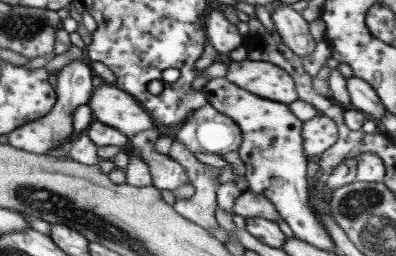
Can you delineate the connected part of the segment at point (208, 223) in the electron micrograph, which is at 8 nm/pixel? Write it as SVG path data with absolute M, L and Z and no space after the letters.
M174 137L167 154L185 168L190 183L196 189L191 198L176 199L172 208L186 220L207 230L219 227L215 217L215 209L218 207L216 192L219 185L214 175L215 167L200 162Z

